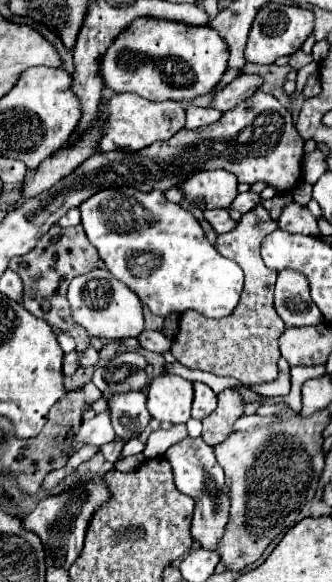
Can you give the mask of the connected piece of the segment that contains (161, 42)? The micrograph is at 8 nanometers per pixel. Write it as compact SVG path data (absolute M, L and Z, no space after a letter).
M134 18L132 26L112 42L106 56L100 60L100 74L104 86L112 92L134 92L146 100L192 100L196 96L208 94L216 88L222 74L228 68L228 46L216 30L210 26L186 26L182 22L160 20L160 18Z

